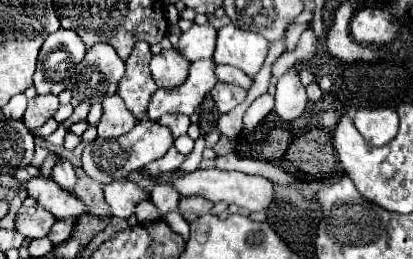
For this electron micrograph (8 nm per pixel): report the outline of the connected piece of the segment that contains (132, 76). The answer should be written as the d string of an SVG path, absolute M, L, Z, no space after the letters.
M145 41L135 43L127 59L127 71L119 81L117 95L125 101L129 111L137 115L137 119L145 117L149 99L153 91L157 91L157 83L153 81L153 75L149 71L149 59L151 59L149 43Z

